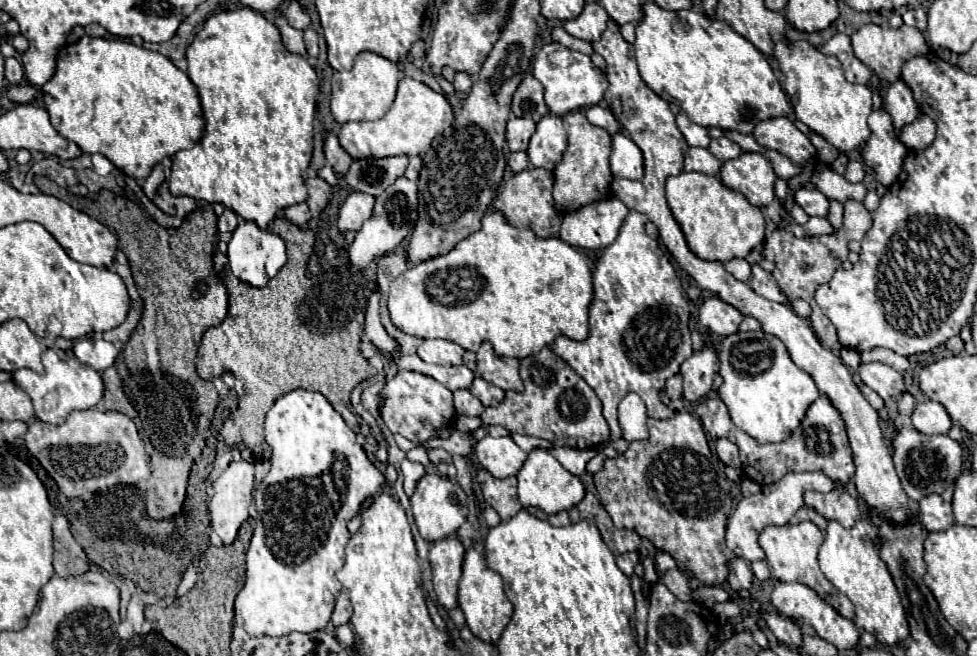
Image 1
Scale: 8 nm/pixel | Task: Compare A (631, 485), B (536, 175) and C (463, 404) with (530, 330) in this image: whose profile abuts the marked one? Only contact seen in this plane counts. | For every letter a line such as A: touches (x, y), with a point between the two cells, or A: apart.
A: apart
B: touches (522, 226)
C: apart

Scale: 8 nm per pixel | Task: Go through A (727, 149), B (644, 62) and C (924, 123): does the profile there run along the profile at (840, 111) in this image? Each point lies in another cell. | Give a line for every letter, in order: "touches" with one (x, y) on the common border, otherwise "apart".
A: apart
B: touches (787, 97)
C: apart

